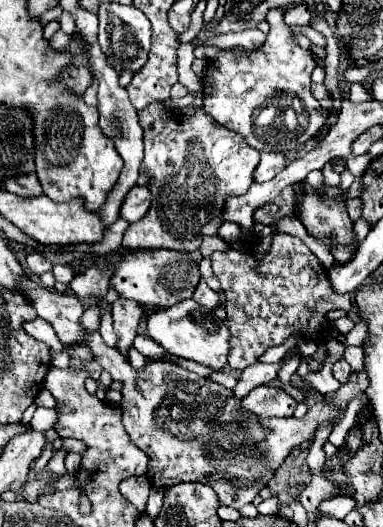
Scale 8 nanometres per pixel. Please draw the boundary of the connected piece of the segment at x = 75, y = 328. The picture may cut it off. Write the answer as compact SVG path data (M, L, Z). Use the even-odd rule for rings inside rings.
M28 278L20 286L24 294L32 298L38 316L52 324L64 348L84 344L92 352L92 358L108 370L114 380L124 382L124 428L134 444L150 458L146 476L154 488L170 488L180 482L202 482L216 490L220 504L240 510L270 482L292 448L300 446L304 438L312 438L324 420L340 420L344 416L344 412L326 404L322 396L302 420L252 420L252 416L240 412L240 400L232 400L232 390L212 384L180 366L170 362L148 362L144 372L136 372L116 348L110 348L100 340L100 334L84 330L80 324L84 306L76 296L50 292Z

